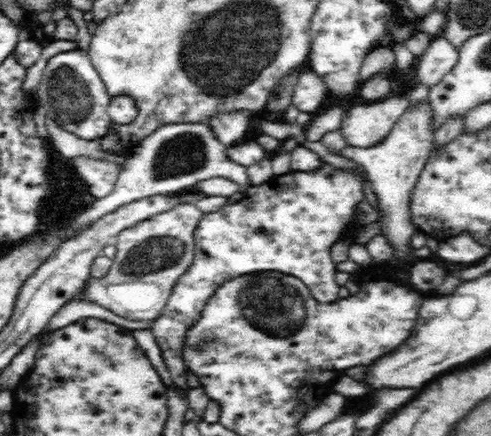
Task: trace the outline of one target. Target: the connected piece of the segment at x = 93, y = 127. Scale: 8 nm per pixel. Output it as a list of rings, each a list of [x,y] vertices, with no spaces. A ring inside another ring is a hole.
[[[76,48],[49,58],[37,94],[39,105],[46,109],[48,118],[62,129],[84,137],[84,140],[102,138],[111,128],[112,121],[108,115],[111,98],[86,50]]]

